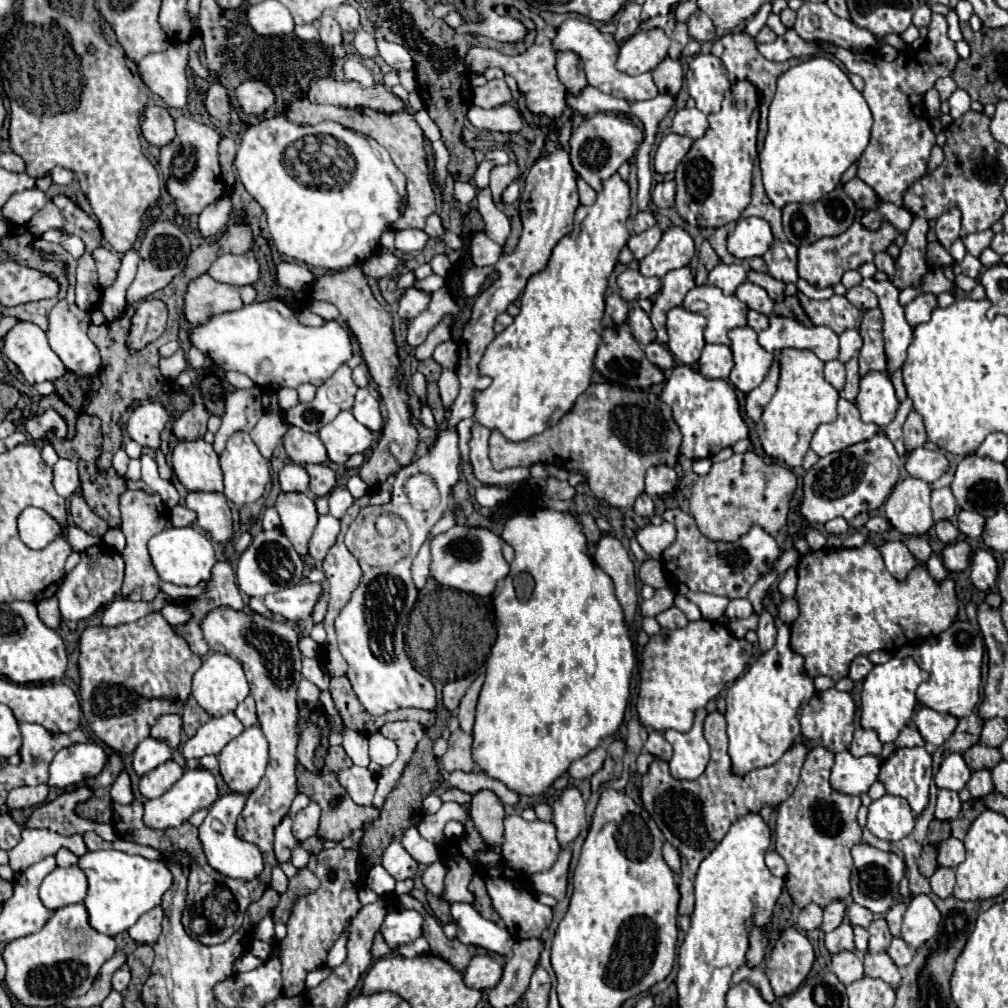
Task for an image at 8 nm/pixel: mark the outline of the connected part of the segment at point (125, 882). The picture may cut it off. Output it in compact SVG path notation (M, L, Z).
M118 850L86 852L78 866L88 876L88 896L84 906L88 910L90 926L106 936L126 932L144 912L162 902L164 892L172 884L172 872L162 860L146 860Z

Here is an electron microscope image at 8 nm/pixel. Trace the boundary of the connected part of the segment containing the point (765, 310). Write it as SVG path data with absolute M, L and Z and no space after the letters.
M744 282L742 286L738 286L736 296L738 296L750 310L756 310L756 312L766 314L766 316L772 314L774 302L770 300L770 296L766 294L764 288L760 288L760 286L752 284L752 282Z

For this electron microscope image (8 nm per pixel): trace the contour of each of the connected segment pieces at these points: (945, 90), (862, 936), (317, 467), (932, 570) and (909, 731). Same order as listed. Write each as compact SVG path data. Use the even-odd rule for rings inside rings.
M942 76L942 78L936 80L936 90L940 92L942 100L948 100L950 94L956 90L956 82L950 76Z
M854 926L854 940L856 940L856 950L866 952L868 948L868 930L862 926Z
M310 464L306 466L306 472L310 476L310 490L316 496L328 496L334 486L336 486L336 474L330 466L322 466L322 464Z
M933 552L927 562L927 570L930 575L938 582L943 581L947 576L948 572L944 568L940 557L937 553Z
M908 724L900 732L900 736L894 744L896 744L896 748L914 748L914 746L924 746L924 740L922 740L918 728L914 728L914 724Z

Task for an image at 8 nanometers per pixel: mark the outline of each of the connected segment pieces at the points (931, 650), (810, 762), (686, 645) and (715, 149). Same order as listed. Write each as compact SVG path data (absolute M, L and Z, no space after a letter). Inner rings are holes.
M956 620L942 634L924 640L920 646L906 646L898 652L898 656L912 656L916 664L930 674L930 680L918 686L916 698L922 706L932 708L936 712L952 714L956 718L966 718L981 701L982 684L981 668L984 656L984 640L978 630L974 630L968 622Z
M812 748L804 760L800 782L794 794L782 802L776 820L776 852L786 860L786 888L796 908L804 908L810 902L826 908L834 900L846 900L850 896L850 848L860 842L862 828L856 822L860 798L834 792L828 776L834 764L834 754L826 748Z
M716 620L688 622L682 630L660 630L642 652L640 692L636 710L644 728L664 732L674 728L688 732L698 708L716 698L728 682L734 682L752 656L752 644L738 640L726 624Z
M750 82L734 84L722 110L708 116L710 128L692 144L676 168L676 210L690 226L720 228L740 218L750 204L752 168L758 157L758 92Z

